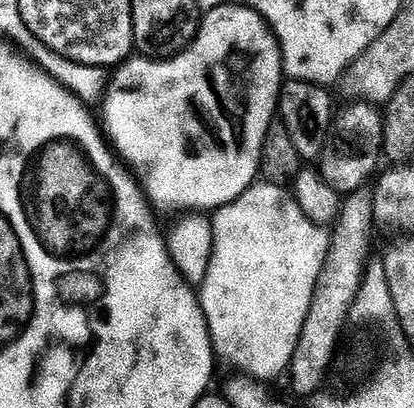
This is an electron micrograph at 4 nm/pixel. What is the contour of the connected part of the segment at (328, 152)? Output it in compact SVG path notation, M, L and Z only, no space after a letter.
M358 101L354 107L348 107L344 112L337 114L334 126L320 152L318 160L318 174L329 186L341 197L351 196L357 192L359 187L376 169L376 162L382 159L383 143L383 114L378 113L377 108L371 102Z

